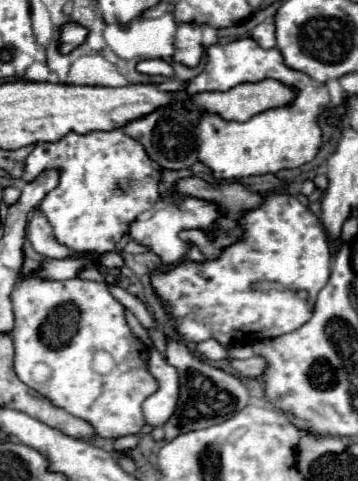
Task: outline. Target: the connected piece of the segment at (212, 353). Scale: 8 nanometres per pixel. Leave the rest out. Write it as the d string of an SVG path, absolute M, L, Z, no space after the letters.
M209 339L198 343L198 351L210 359L210 361L216 361L216 359L222 359L226 355L226 349L222 345L218 345L218 342L214 339Z

